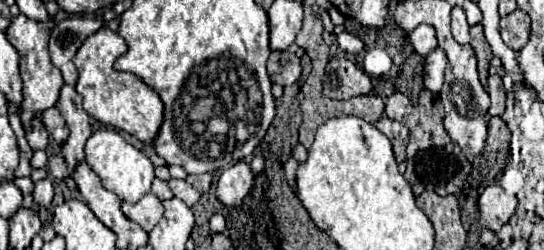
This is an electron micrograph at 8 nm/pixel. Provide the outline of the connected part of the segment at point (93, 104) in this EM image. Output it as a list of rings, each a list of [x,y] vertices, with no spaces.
[[[101,27],[93,35],[89,35],[73,57],[73,63],[79,71],[75,89],[83,97],[83,107],[91,117],[95,117],[105,125],[123,129],[135,135],[139,141],[153,143],[161,127],[163,103],[159,95],[153,89],[149,89],[141,79],[137,79],[133,73],[121,73],[113,69],[115,59],[121,57],[123,53],[125,53],[123,37],[119,37],[109,27]]]

